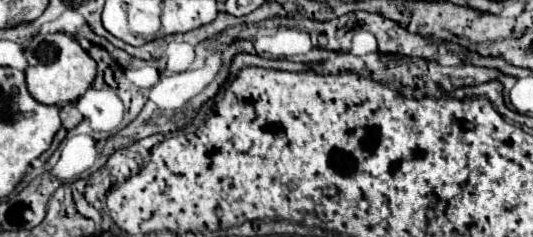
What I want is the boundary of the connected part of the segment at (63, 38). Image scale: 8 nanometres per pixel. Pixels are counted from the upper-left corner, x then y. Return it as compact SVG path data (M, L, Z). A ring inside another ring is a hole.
M66 33L34 35L24 43L24 55L28 61L24 71L28 91L36 101L46 105L62 105L82 97L82 93L86 93L96 77L96 61L80 47L74 37Z

